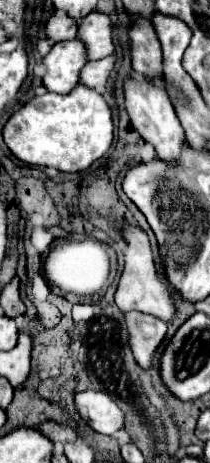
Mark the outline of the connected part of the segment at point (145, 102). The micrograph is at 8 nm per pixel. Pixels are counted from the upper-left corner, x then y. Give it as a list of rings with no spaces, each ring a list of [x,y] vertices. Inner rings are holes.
[[[137,73],[123,79],[123,95],[125,95],[125,109],[129,113],[131,125],[139,131],[139,135],[149,141],[157,155],[163,161],[175,161],[181,155],[181,147],[185,141],[185,131],[175,115],[175,109],[161,85],[151,85],[149,81],[143,81]]]

